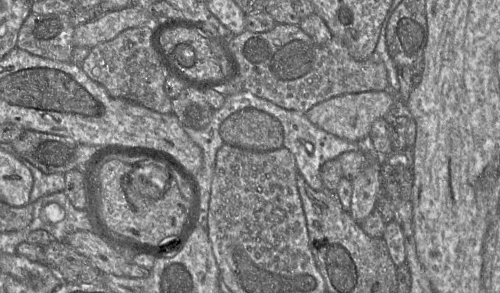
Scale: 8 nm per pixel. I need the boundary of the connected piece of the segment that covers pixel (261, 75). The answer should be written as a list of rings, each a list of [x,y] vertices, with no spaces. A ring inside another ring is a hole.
[[[276,24],[272,30],[262,33],[245,30],[239,35],[231,36],[227,45],[237,64],[237,81],[240,79],[243,90],[269,100],[287,110],[306,113],[316,104],[335,96],[384,91],[389,86],[387,68],[376,52],[366,60],[355,60],[339,38],[333,36],[327,44],[319,45],[299,25]]]

